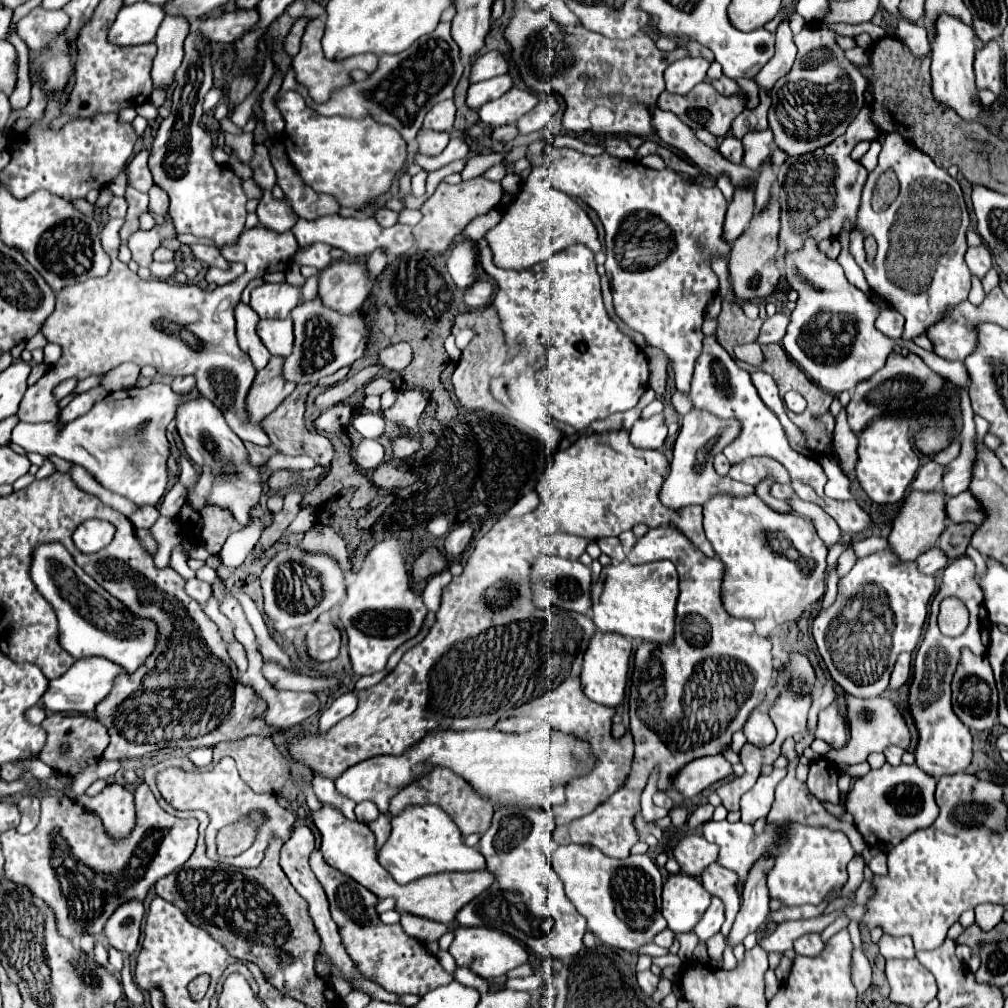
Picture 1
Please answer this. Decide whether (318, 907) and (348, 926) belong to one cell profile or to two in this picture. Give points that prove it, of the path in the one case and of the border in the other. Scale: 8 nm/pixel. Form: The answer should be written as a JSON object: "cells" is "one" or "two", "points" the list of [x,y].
{"cells":"two","points":[[311,869],[327,894],[331,917],[337,924],[341,943],[343,943],[345,951],[349,954],[354,966]]}

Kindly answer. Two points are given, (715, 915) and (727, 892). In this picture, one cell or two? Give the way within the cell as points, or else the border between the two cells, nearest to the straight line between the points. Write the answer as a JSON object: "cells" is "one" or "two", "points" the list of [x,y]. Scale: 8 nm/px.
{"cells":"two","points":[[712,896],[718,897],[725,904],[726,919],[723,923],[723,926],[721,927],[720,932]]}

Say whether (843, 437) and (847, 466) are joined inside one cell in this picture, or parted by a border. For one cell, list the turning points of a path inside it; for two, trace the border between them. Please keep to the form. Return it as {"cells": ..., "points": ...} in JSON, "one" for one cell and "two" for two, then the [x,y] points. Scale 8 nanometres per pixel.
{"cells":"one","points":[[848,452]]}

